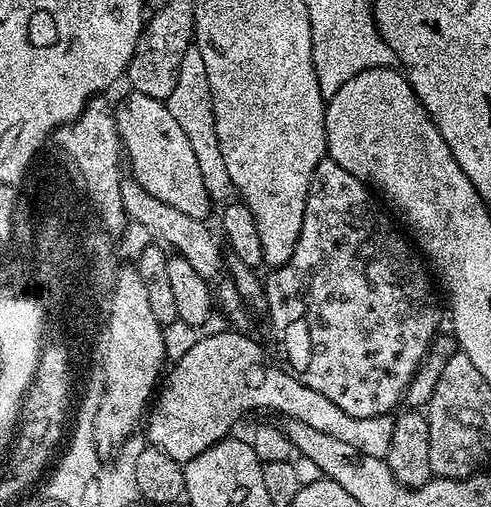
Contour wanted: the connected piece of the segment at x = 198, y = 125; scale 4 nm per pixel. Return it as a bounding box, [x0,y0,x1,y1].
[165,46,235,201]

